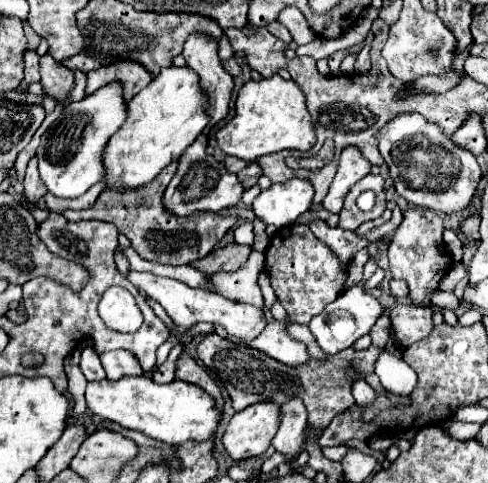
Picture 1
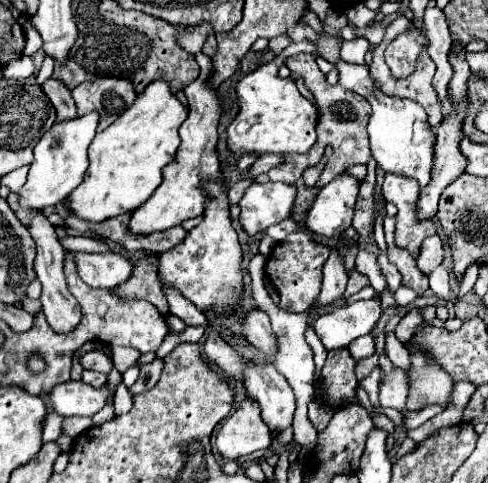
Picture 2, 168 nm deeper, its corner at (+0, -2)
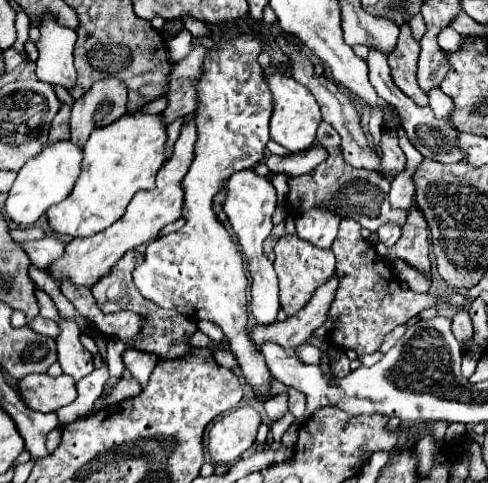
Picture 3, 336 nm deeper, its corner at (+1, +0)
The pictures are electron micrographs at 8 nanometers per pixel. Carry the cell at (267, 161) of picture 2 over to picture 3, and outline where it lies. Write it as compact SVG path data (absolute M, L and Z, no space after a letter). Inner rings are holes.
M315 144L313 148L309 150L303 150L303 152L297 152L293 156L287 156L287 158L281 158L281 156L269 156L265 160L267 168L273 172L273 174L279 174L279 172L285 172L289 176L301 176L301 174L307 174L309 170L317 168L323 160L327 158L327 150L323 144Z

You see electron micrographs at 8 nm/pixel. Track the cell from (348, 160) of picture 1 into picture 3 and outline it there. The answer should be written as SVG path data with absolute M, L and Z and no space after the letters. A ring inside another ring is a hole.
M313 208L307 214L297 216L295 220L297 236L317 248L331 248L337 228L339 228L339 216L331 214L325 208Z

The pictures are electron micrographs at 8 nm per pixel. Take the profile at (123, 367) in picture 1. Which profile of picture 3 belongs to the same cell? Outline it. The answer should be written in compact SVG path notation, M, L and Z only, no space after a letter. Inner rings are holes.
M61 318L59 328L61 328L61 334L57 338L59 364L63 368L63 374L69 374L75 382L79 382L83 376L93 372L93 356L79 342L81 330L73 320Z

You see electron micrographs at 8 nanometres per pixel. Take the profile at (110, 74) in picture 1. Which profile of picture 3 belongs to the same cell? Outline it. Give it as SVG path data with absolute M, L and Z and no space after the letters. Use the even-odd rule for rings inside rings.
M103 78L91 86L87 94L75 100L69 126L71 126L71 142L77 146L85 146L85 140L95 128L109 126L127 114L125 108L127 88L117 78Z

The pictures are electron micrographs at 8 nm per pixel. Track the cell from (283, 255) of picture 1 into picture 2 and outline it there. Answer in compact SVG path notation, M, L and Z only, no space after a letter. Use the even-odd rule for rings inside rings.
M302 232L290 234L284 242L272 248L266 264L266 276L280 296L280 308L288 312L306 312L314 304L322 288L322 268L329 254L330 249L327 246Z

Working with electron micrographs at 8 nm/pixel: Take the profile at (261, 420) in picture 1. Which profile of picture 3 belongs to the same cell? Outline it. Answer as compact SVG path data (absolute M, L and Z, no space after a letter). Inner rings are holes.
M239 406L221 414L209 432L209 456L217 464L231 464L251 448L257 436L261 416L251 406Z

